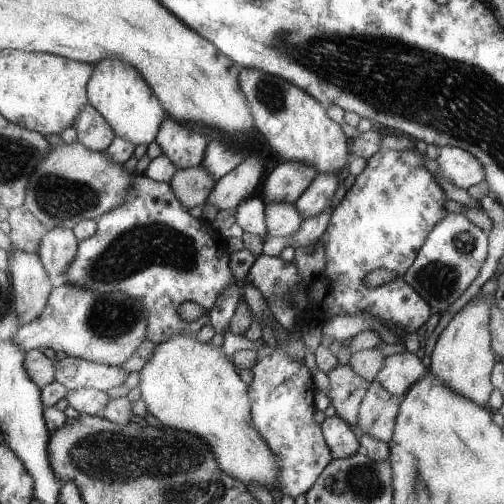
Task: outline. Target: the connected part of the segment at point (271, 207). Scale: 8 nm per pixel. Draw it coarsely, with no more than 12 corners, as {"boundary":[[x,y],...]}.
{"boundary":[[290,203],[265,205],[267,236],[295,233],[301,214]]}

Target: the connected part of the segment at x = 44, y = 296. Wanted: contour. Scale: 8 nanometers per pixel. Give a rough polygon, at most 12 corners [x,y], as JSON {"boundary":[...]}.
{"boundary":[[12,249],[19,323],[38,318],[53,286],[37,253]]}

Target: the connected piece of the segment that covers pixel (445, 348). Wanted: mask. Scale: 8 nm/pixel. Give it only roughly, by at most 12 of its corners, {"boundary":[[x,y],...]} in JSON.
{"boundary":[[490,294],[439,334],[429,370],[486,408],[496,364]]}

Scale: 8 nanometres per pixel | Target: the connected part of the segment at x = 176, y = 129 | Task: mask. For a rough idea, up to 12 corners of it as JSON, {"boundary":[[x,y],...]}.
{"boundary":[[165,118],[156,142],[178,169],[197,167],[208,138]]}

